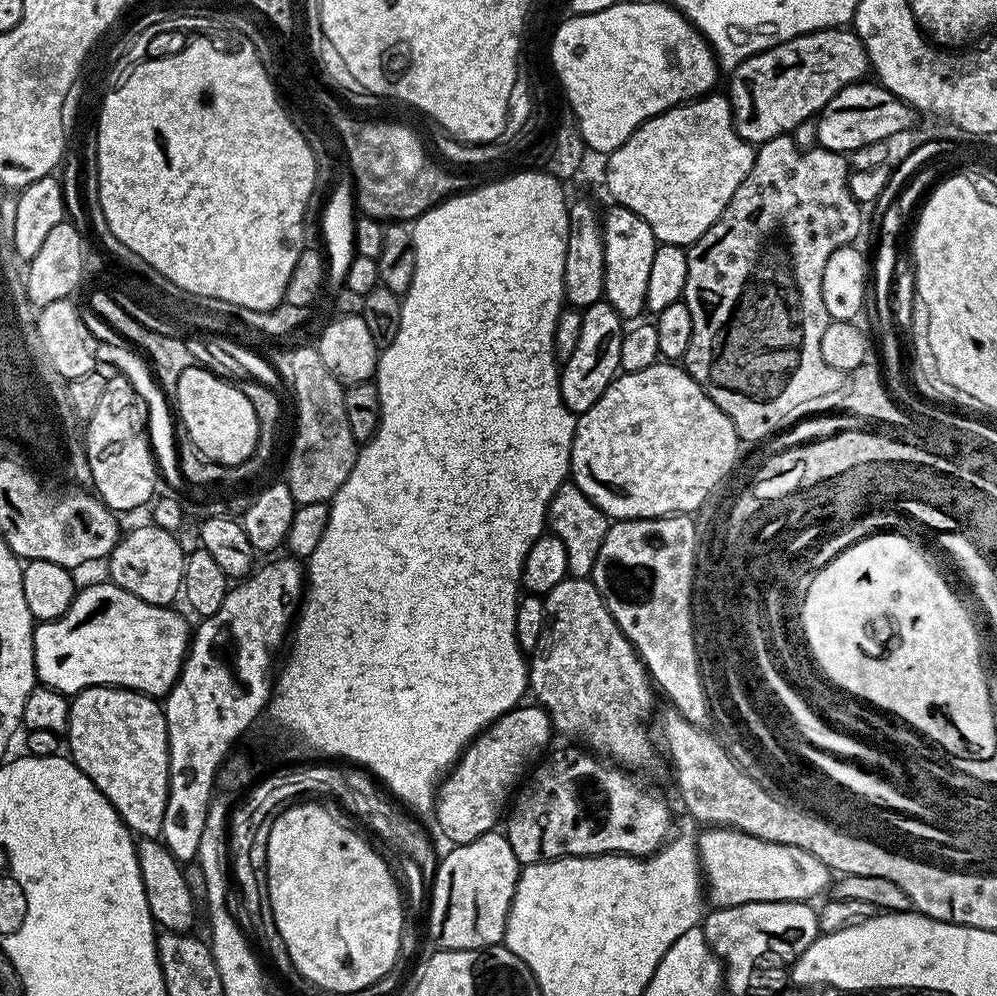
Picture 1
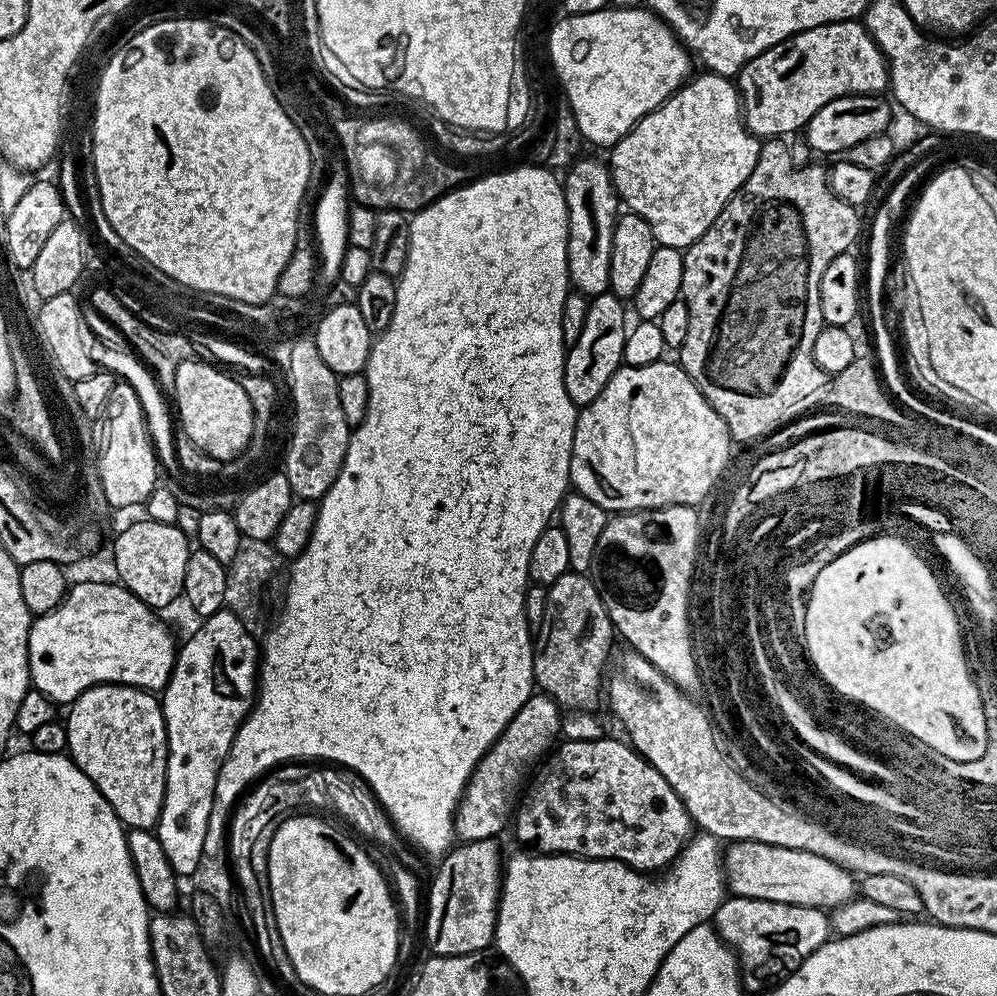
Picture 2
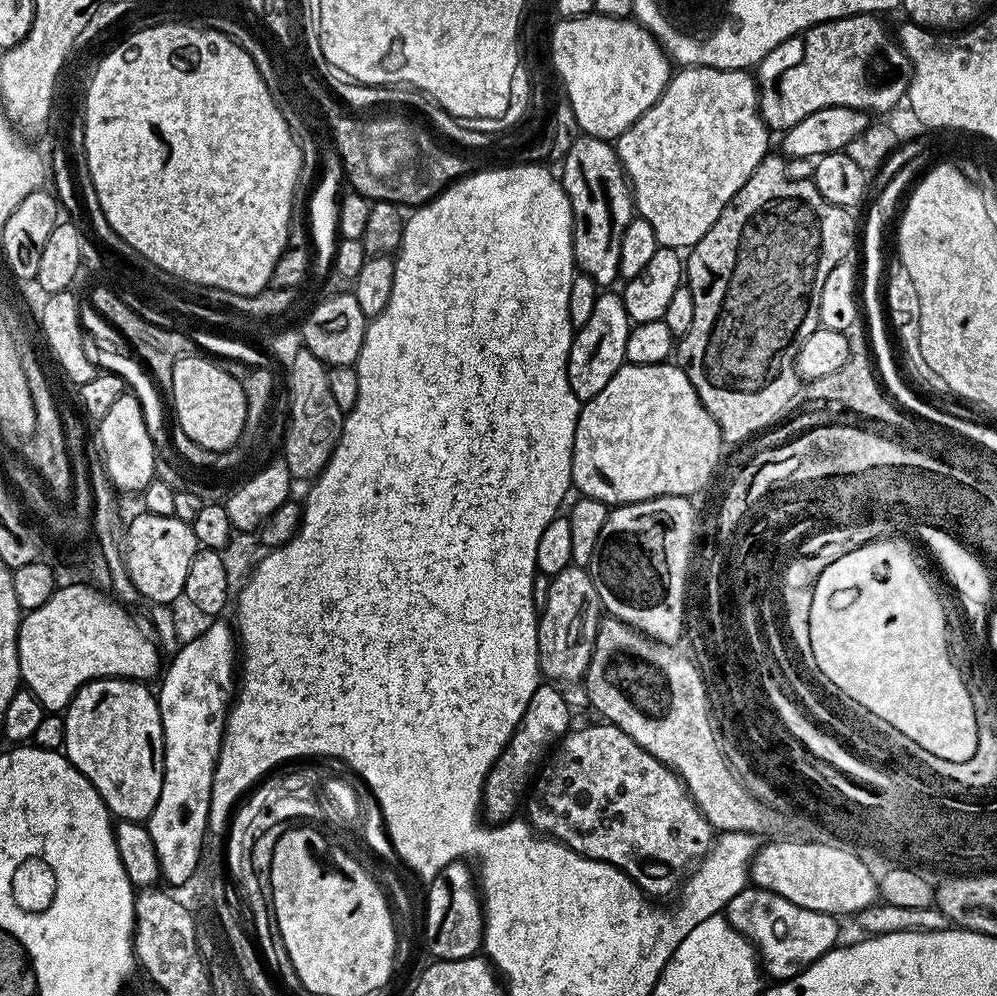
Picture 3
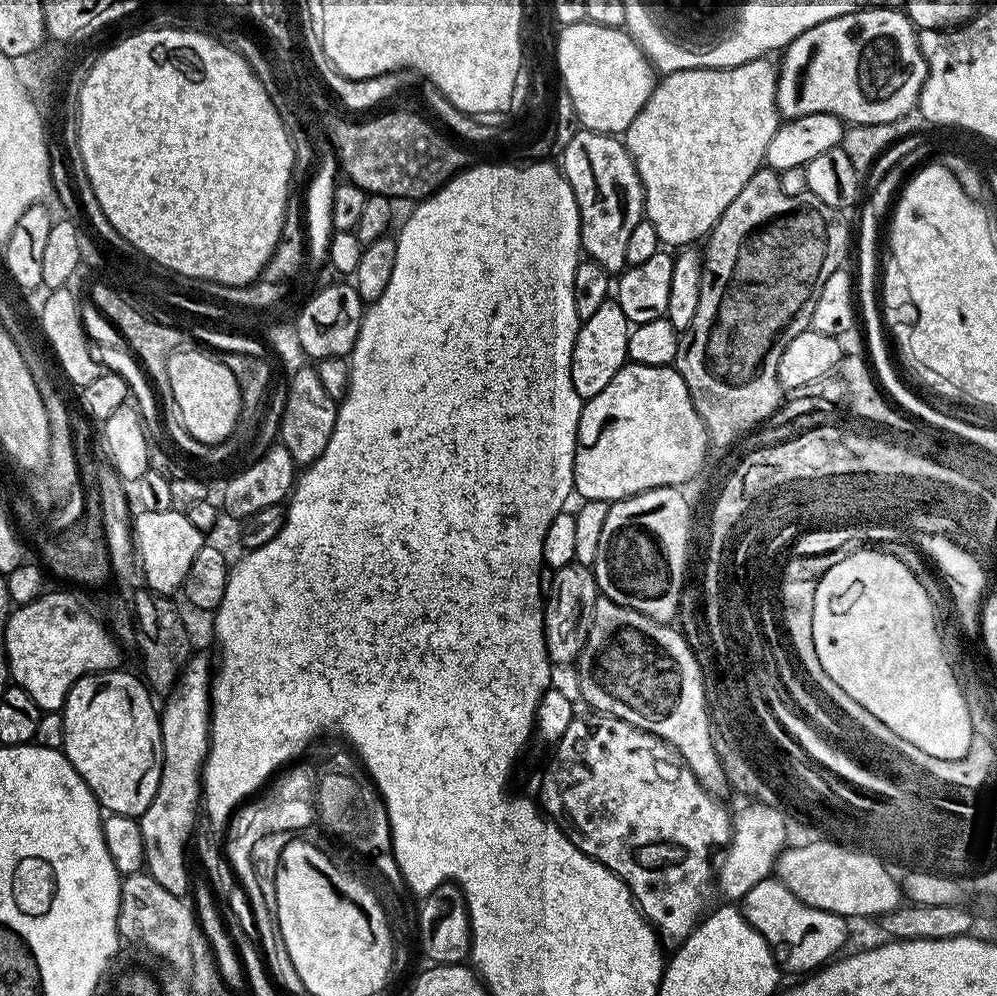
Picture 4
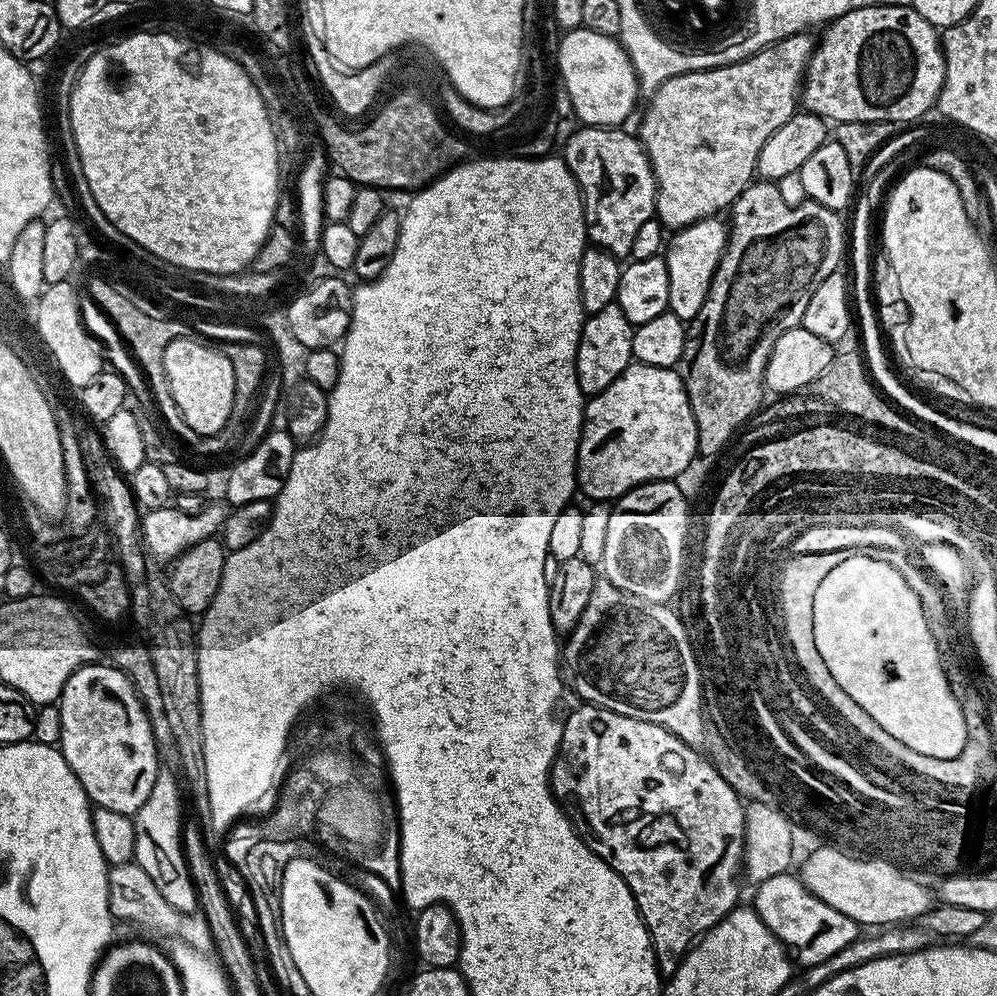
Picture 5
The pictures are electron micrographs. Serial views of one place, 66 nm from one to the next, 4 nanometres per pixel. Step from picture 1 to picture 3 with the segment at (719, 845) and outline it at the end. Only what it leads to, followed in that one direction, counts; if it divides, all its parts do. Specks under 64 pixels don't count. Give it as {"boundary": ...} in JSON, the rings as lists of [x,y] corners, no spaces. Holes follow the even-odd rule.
{"boundary":[[[776,840],[773,844],[768,844],[765,846],[757,847],[756,849],[756,857],[752,859],[752,863],[750,865],[750,880],[755,887],[765,888],[766,890],[770,890],[774,894],[778,894],[782,898],[786,898],[790,902],[794,902],[794,906],[802,906],[806,910],[818,910],[819,912],[825,912],[826,914],[830,914],[831,916],[835,916],[837,918],[843,918],[844,915],[849,912],[849,914],[855,914],[863,910],[866,906],[870,906],[871,904],[877,903],[878,900],[878,880],[874,875],[872,876],[872,872],[867,868],[866,865],[863,864],[862,861],[859,860],[858,857],[855,856],[853,849],[851,847],[848,848],[835,848],[832,844],[803,844],[800,840]]]}

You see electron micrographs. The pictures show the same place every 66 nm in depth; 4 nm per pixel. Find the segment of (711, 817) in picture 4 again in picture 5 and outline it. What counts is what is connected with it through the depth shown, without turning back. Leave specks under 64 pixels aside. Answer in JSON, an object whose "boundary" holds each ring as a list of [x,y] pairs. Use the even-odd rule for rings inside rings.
{"boundary":[[[587,702],[579,705],[581,708],[576,708],[567,717],[563,717],[562,723],[564,729],[562,730],[562,738],[560,739],[560,748],[556,751],[556,760],[552,763],[552,775],[550,783],[552,786],[552,794],[560,802],[560,807],[564,809],[564,813],[568,815],[568,819],[572,821],[573,826],[576,827],[576,833],[582,838],[582,842],[586,842],[586,846],[594,854],[598,854],[598,858],[602,858],[602,862],[606,862],[608,867],[615,870],[616,875],[621,876],[624,884],[632,892],[632,897],[636,899],[636,909],[640,912],[640,919],[646,926],[648,931],[648,938],[650,947],[654,950],[656,955],[656,969],[659,970],[661,977],[667,978],[675,974],[678,966],[682,962],[682,958],[688,953],[689,948],[700,939],[704,933],[710,931],[718,922],[722,922],[722,918],[726,918],[726,914],[730,914],[733,908],[741,903],[740,900],[740,876],[742,880],[742,865],[744,864],[744,810],[746,807],[745,801],[740,795],[735,792],[731,786],[726,782],[726,778],[722,778],[722,774],[718,774],[718,770],[712,765],[711,759],[699,756],[697,749],[693,745],[682,742],[682,738],[678,738],[674,734],[670,734],[670,730],[666,730],[662,726],[654,726],[654,722],[642,722],[638,718],[626,718],[626,714],[614,714],[614,710],[606,710],[599,708],[596,704],[589,704]]]}

